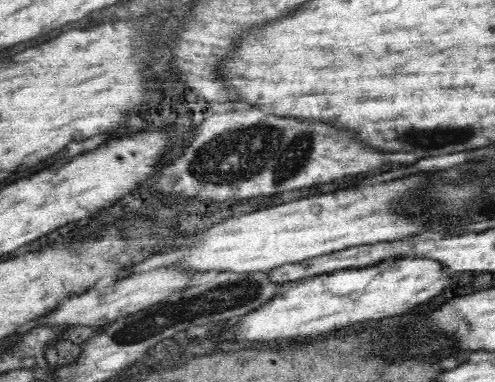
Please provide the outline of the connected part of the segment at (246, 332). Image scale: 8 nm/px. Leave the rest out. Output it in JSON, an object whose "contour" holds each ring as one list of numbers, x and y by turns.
{"contour":[[420,256,390,258,372,266,374,274,366,280,366,268,345,268,332,274,320,274,312,278,300,278,286,282,280,292,250,312,236,328,224,332,222,340,252,340,268,342,278,338,296,338,296,336,328,336,340,328,352,326,356,322,380,320,394,314,402,314,438,294,450,284,452,272,436,260]]}

